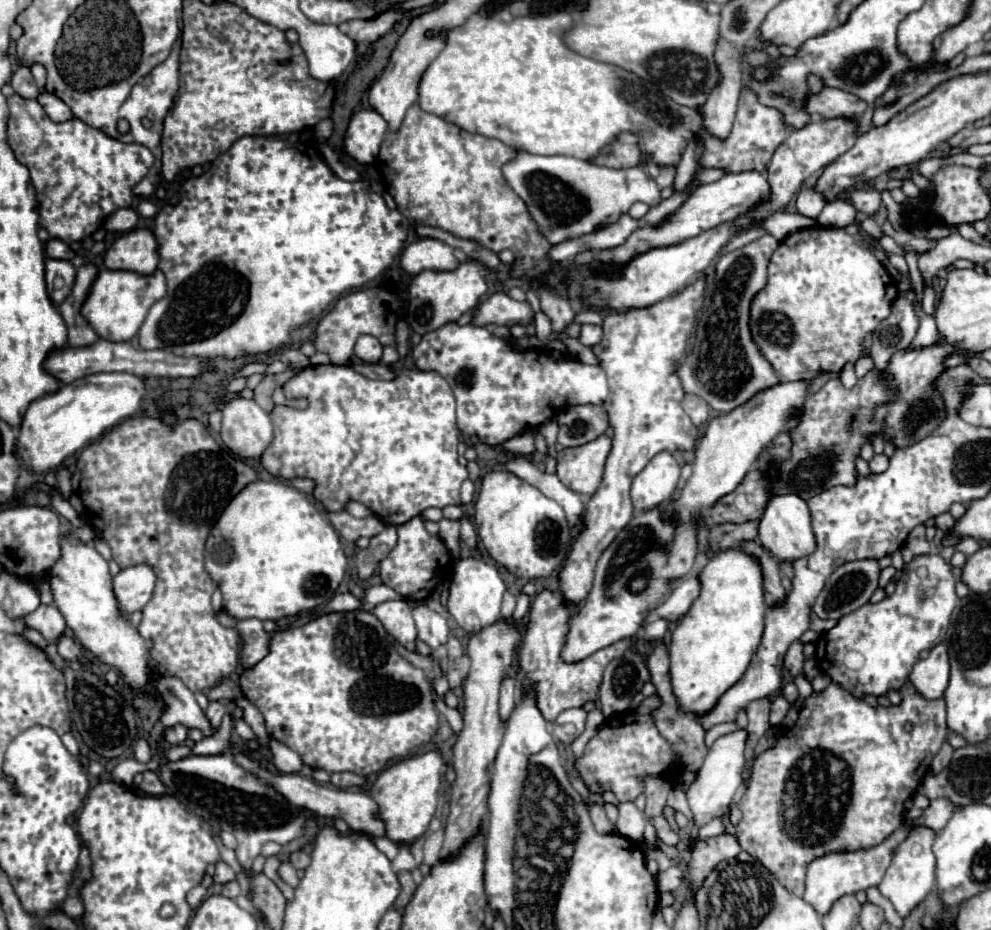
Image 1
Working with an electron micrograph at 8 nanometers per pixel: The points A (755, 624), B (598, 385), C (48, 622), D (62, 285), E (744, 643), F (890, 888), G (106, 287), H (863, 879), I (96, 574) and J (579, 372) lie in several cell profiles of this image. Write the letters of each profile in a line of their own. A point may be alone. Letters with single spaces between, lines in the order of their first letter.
A E
B J
C
D
F
G
H
I

